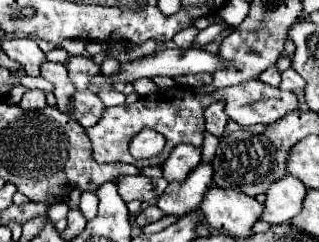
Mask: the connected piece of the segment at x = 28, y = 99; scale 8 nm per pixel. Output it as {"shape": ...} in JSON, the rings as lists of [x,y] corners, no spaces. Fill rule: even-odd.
{"shape":[[[26,90],[20,100],[20,106],[24,110],[40,110],[46,106],[46,94],[42,90]]]}

